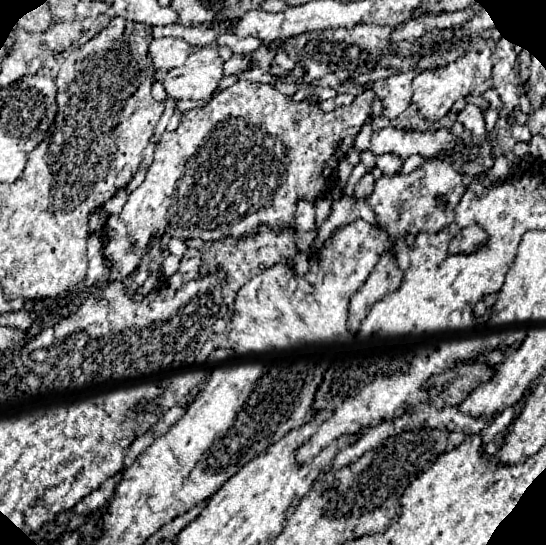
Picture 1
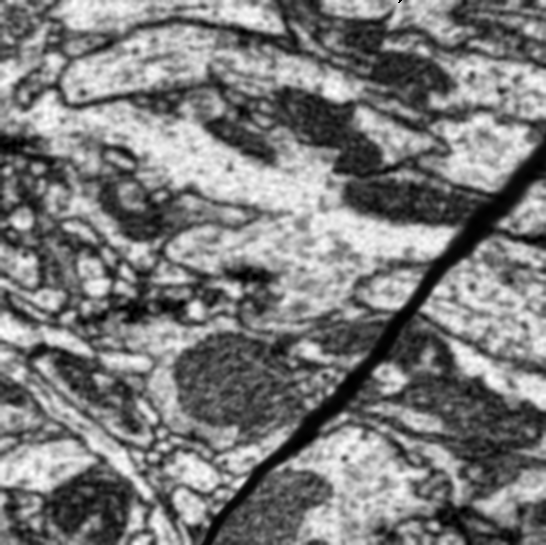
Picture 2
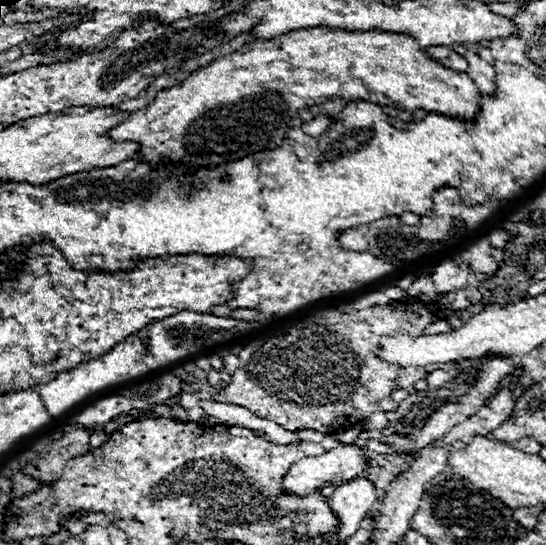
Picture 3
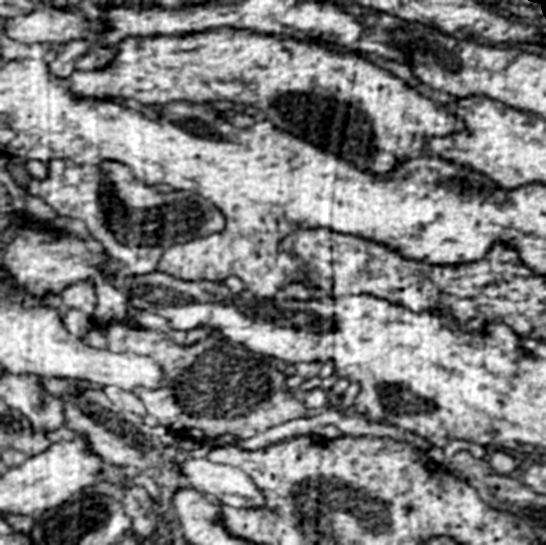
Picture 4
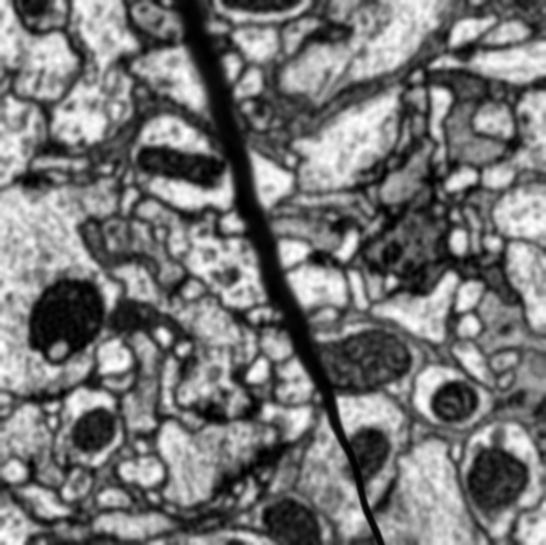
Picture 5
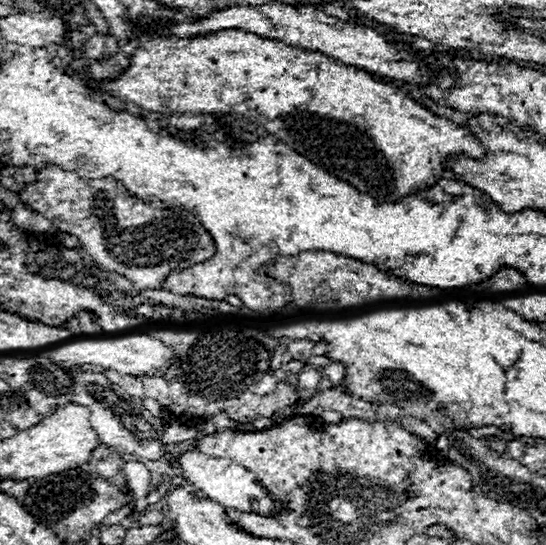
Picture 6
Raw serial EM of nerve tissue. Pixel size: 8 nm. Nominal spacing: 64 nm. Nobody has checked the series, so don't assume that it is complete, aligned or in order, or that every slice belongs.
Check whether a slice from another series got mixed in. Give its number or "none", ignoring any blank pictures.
5

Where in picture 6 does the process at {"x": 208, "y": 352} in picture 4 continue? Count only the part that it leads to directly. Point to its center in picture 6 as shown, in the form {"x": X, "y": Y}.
{"x": 211, "y": 352}

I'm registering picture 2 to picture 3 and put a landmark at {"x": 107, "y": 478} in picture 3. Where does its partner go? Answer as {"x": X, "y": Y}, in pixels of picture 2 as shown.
{"x": 394, "y": 490}

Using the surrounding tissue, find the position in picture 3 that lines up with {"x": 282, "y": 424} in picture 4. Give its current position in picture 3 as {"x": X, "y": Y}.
{"x": 247, "y": 410}

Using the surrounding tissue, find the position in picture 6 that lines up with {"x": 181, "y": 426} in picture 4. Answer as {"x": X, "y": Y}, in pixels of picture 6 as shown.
{"x": 175, "y": 409}

